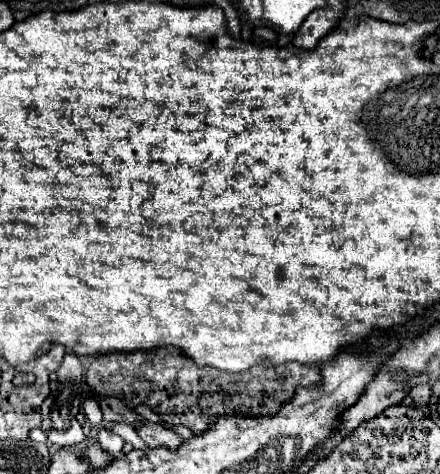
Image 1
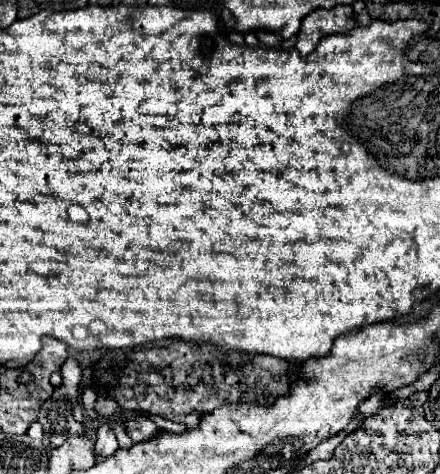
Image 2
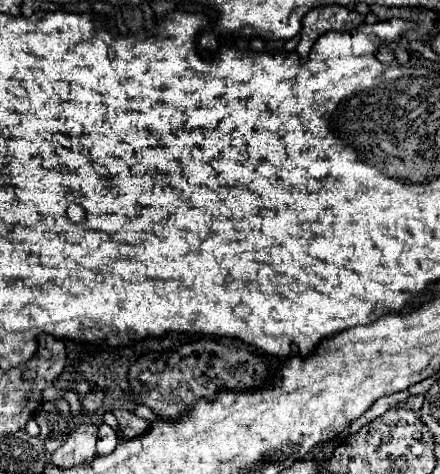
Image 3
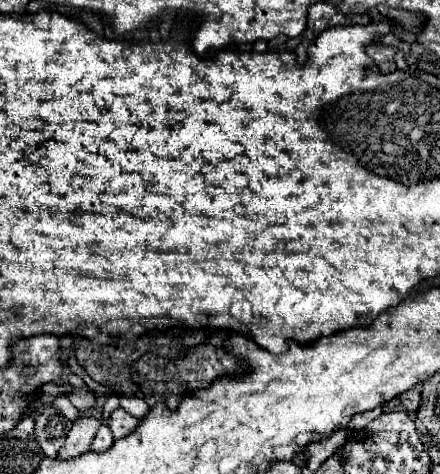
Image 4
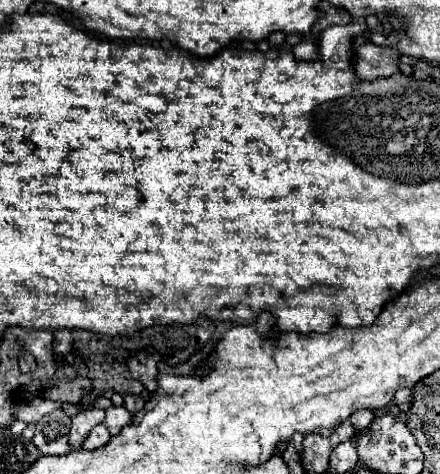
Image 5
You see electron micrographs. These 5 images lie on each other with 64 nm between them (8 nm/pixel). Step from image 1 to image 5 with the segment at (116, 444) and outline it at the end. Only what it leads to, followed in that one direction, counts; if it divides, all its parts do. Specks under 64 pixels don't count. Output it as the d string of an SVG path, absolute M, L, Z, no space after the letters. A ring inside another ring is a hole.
M98 424L90 430L90 434L86 436L88 440L82 442L82 450L96 450L100 446L104 446L108 440L110 440L110 432L106 430L104 424Z

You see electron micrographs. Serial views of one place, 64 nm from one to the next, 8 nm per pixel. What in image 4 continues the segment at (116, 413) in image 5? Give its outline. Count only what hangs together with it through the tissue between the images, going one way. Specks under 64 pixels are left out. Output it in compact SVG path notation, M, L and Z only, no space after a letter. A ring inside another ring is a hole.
M116 408L108 420L108 426L110 426L114 438L126 436L128 432L132 432L132 428L136 428L136 424L138 424L138 418L128 414L124 408Z

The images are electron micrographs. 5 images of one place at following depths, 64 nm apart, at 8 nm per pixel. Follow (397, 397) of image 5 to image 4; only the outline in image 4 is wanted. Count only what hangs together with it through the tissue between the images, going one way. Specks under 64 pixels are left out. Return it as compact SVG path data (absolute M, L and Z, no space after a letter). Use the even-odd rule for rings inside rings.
M408 390L408 392L402 392L400 396L398 396L398 400L400 400L400 406L408 412L416 412L416 406L420 404L420 392L418 390Z

